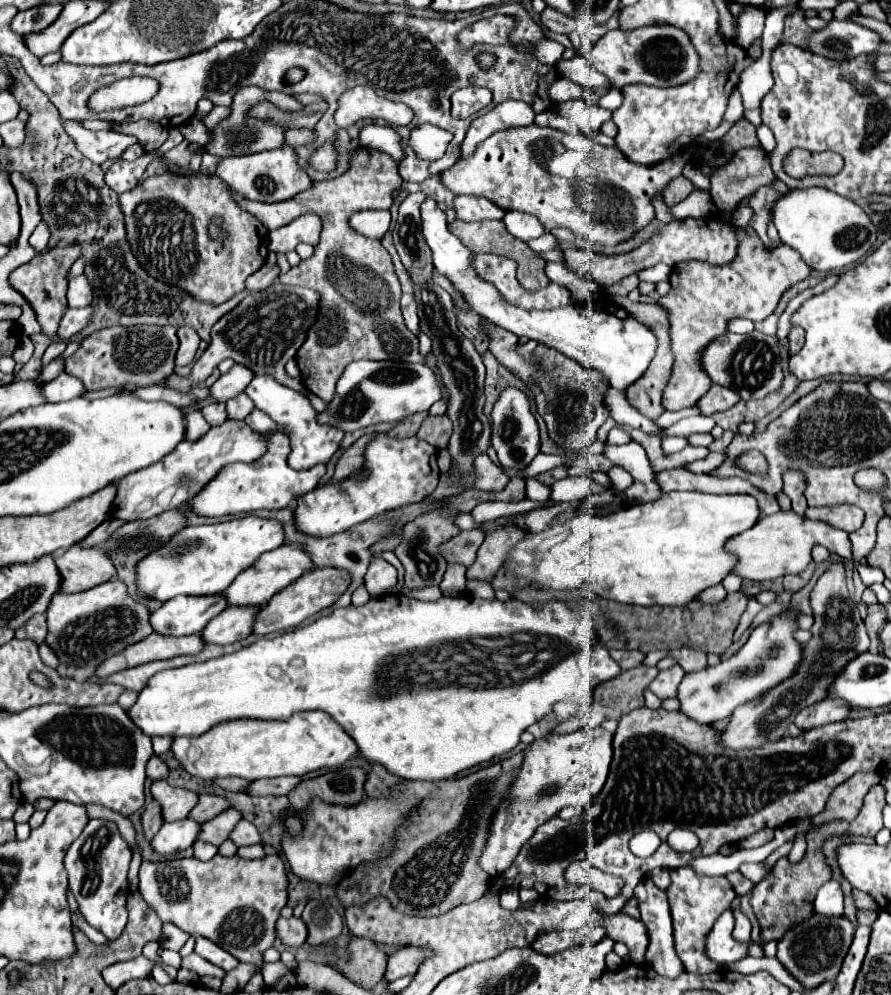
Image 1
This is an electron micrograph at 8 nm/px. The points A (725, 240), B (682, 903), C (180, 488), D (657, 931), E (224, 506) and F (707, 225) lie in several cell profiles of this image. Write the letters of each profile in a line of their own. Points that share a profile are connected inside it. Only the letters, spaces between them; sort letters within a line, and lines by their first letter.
A F
B
C
D
E

